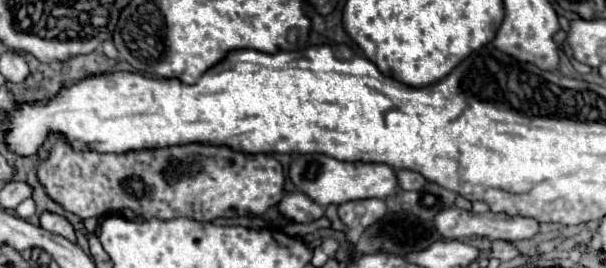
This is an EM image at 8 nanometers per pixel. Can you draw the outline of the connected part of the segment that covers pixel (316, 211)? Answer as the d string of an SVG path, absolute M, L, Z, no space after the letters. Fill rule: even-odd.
M287 193L279 203L279 211L297 223L311 223L325 215L325 209L313 203L305 193Z

